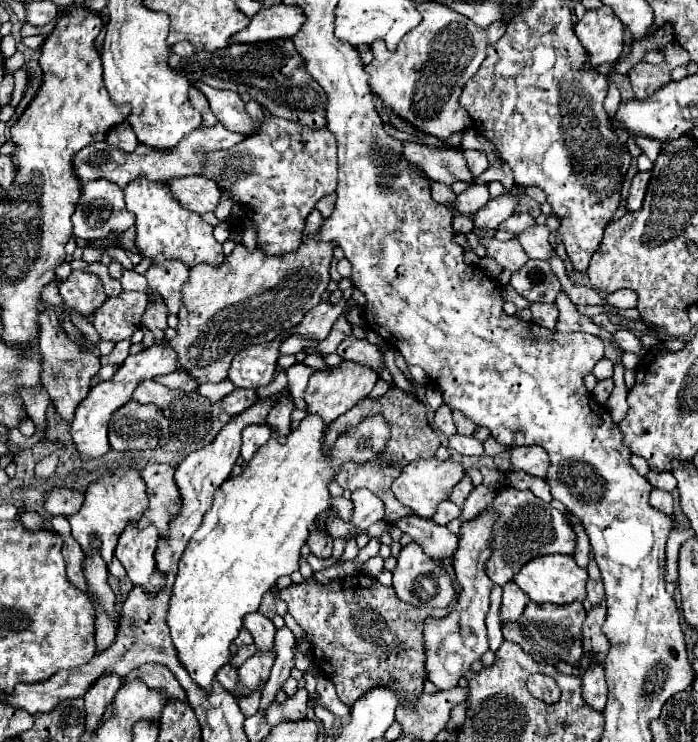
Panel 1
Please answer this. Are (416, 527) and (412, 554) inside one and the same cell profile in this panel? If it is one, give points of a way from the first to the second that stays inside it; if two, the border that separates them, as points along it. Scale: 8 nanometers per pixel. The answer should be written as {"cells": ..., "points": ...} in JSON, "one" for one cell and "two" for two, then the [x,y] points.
{"cells":"two","points":[[413,542],[416,542],[423,549],[424,555],[429,556],[447,574]]}

